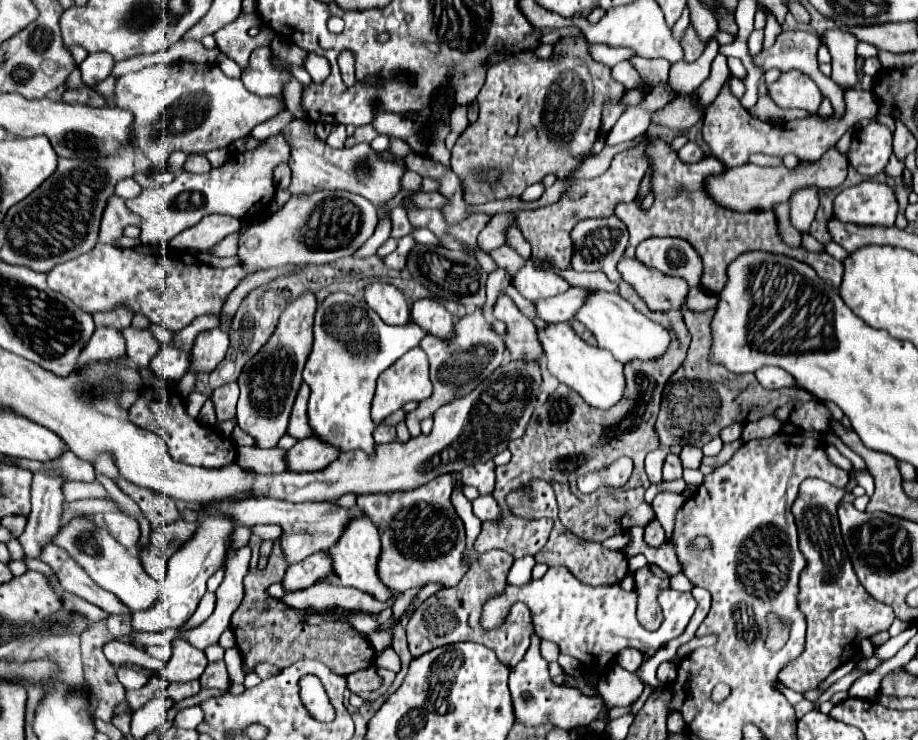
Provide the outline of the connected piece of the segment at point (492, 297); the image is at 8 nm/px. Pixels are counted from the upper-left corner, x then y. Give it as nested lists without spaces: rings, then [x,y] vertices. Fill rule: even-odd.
[[[498,268],[496,272],[492,272],[492,274],[488,276],[488,284],[486,284],[486,294],[488,294],[488,298],[486,298],[486,304],[482,306],[482,310],[484,310],[484,314],[486,314],[488,320],[492,320],[492,306],[494,306],[494,302],[496,302],[496,290],[504,290],[508,284],[510,284],[510,282],[508,282],[508,274],[506,274],[502,268]]]

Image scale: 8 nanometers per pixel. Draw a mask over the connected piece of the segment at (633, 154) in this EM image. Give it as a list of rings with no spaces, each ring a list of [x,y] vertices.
[[[640,144],[628,152],[620,152],[612,158],[610,168],[592,180],[576,180],[570,188],[566,188],[558,202],[540,206],[528,212],[518,212],[518,228],[524,234],[524,238],[532,246],[532,254],[538,258],[552,258],[556,268],[568,268],[572,258],[572,238],[570,232],[576,226],[576,222],[584,218],[604,218],[612,216],[614,208],[620,202],[632,202],[638,192],[638,184],[648,168],[648,146]]]

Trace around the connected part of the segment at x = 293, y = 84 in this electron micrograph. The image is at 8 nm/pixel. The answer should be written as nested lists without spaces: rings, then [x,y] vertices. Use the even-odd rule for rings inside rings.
[[[292,76],[292,80],[284,86],[284,98],[286,98],[286,106],[292,108],[292,114],[300,120],[308,120],[308,116],[302,112],[302,86],[300,82]]]

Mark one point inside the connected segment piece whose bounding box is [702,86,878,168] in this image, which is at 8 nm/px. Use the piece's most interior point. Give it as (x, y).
(732, 134)

